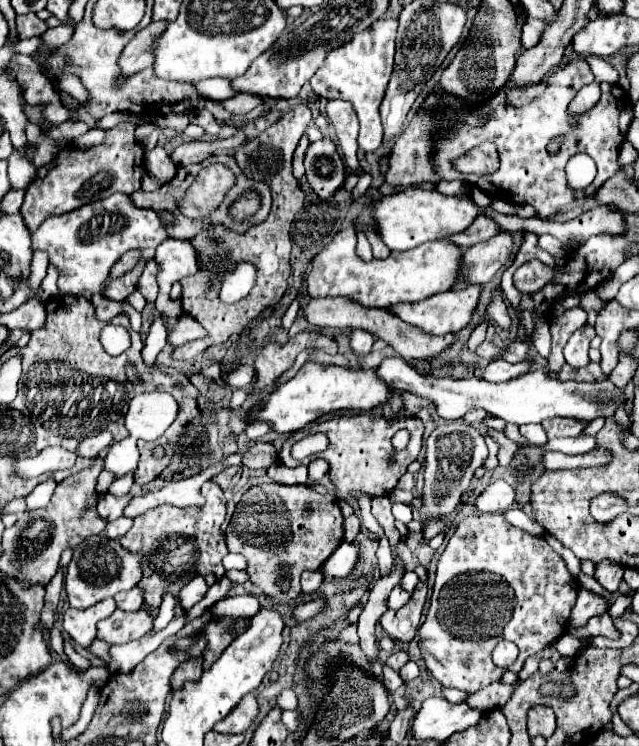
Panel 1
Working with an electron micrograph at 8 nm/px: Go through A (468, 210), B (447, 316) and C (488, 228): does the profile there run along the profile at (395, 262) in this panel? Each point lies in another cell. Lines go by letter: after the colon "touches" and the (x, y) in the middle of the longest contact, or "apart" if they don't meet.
A: touches (418, 245)
B: touches (420, 299)
C: touches (453, 243)

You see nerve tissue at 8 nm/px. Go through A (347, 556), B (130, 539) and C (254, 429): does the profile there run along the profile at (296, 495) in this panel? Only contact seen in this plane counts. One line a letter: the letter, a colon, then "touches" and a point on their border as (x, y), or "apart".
A: touches (332, 553)
B: touches (225, 542)
C: apart

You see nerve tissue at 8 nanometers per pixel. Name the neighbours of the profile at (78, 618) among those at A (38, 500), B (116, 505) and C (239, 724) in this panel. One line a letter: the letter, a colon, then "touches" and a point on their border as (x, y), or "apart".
A: apart
B: apart
C: apart

